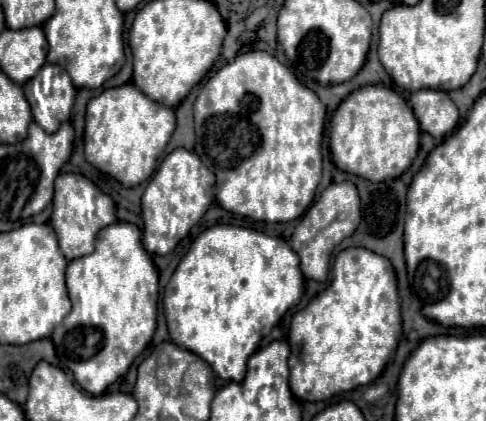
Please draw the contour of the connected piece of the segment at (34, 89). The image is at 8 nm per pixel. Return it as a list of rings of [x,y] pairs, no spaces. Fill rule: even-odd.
[[[44,64],[44,68],[40,68],[22,88],[34,120],[46,132],[56,132],[62,122],[70,120],[76,88],[64,68],[58,64]]]

